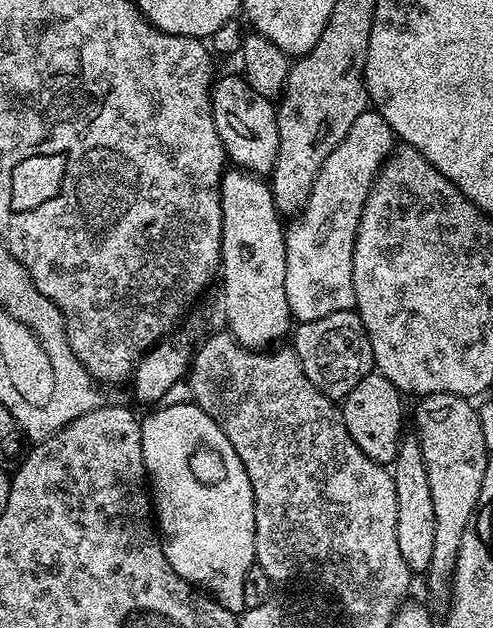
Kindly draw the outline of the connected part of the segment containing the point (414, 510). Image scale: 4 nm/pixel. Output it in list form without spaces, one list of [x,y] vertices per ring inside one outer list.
[[[403,439],[392,465],[392,475],[396,486],[396,542],[400,545],[400,554],[404,554],[404,562],[408,562],[411,573],[429,573],[432,550],[436,550],[436,514],[424,454],[417,439]]]

